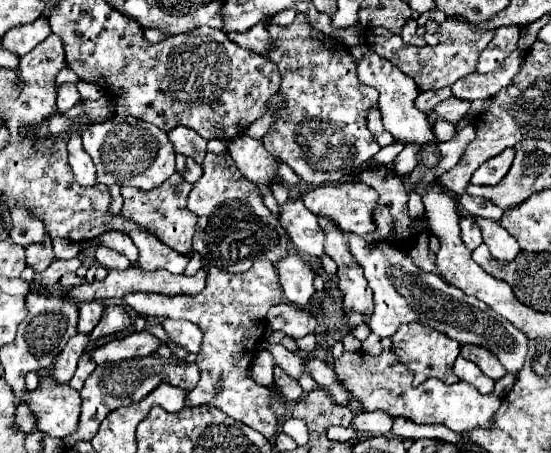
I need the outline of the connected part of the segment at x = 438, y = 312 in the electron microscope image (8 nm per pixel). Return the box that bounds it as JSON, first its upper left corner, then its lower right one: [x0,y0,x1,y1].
[344,232,528,374]

